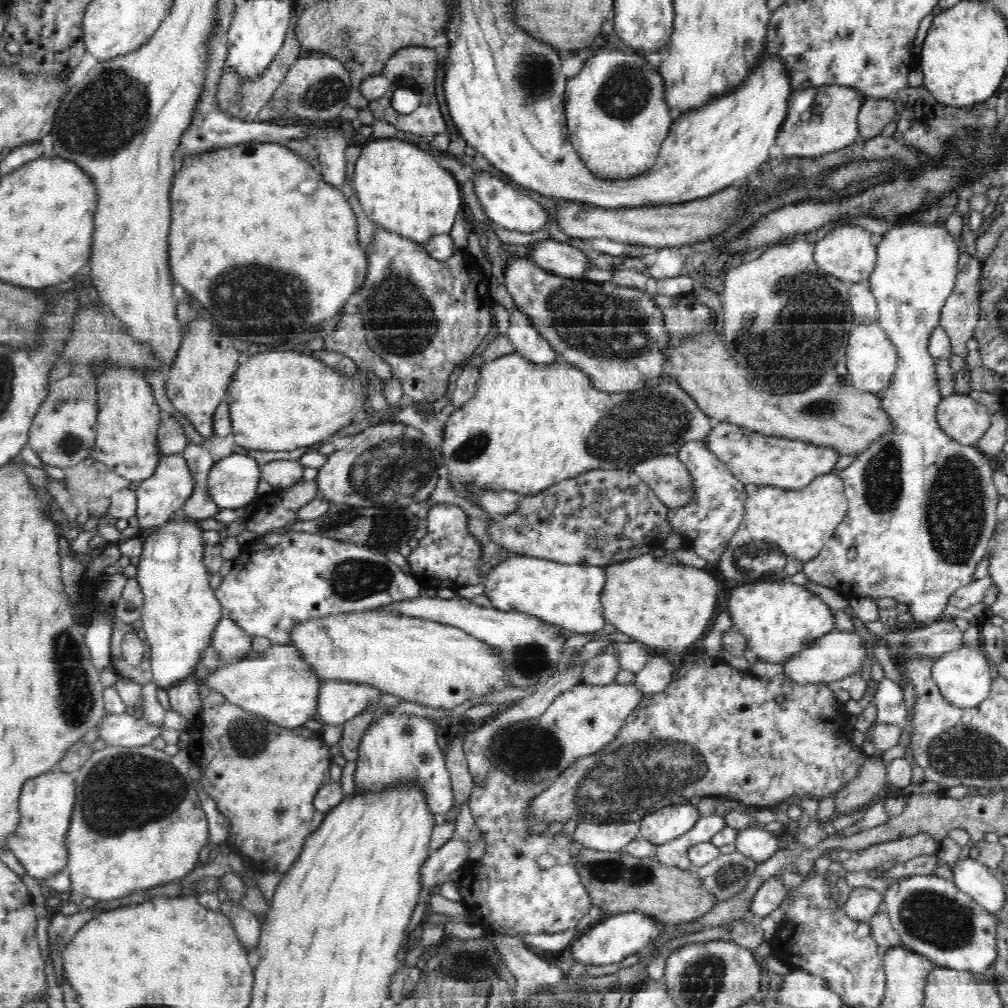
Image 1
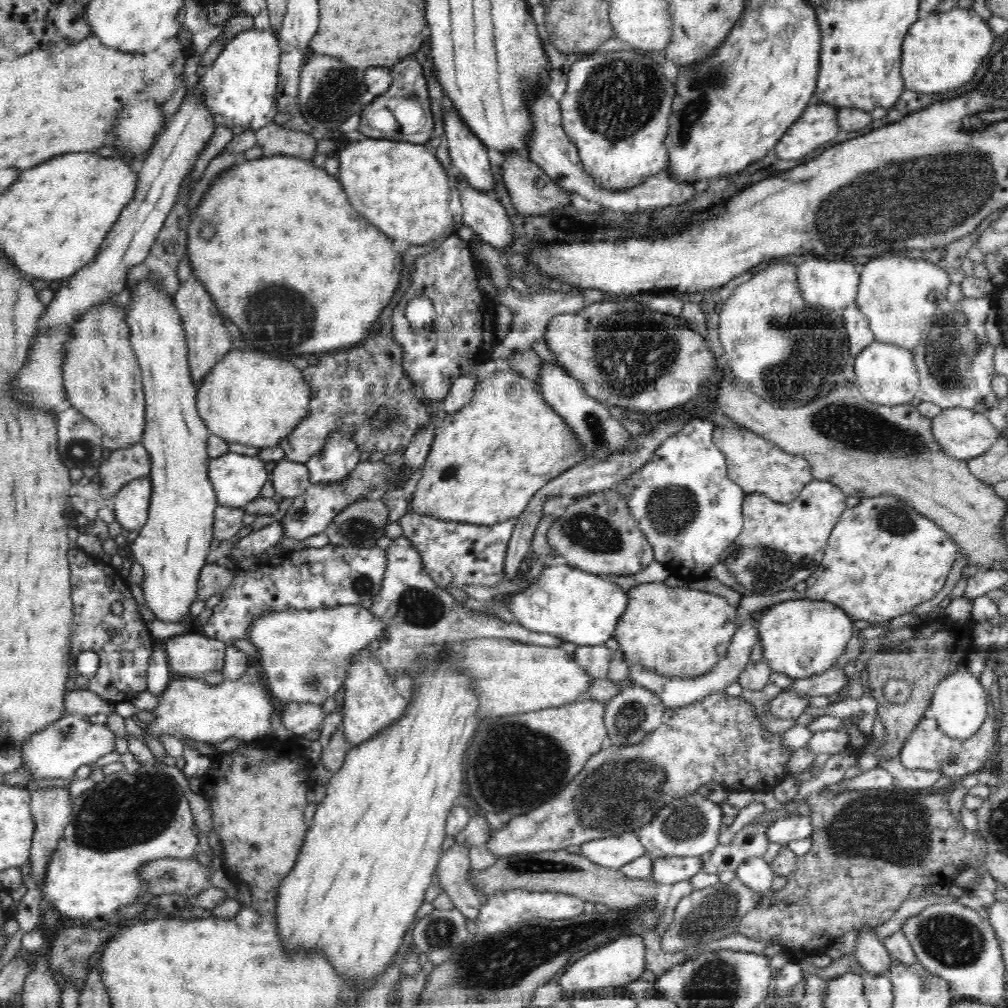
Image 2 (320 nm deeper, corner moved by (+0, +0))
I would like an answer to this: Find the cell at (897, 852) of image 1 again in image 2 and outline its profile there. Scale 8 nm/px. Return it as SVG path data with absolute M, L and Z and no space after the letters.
M825 785L818 792L807 796L807 805L813 828L812 850L798 857L796 868L785 876L786 886L782 890L764 893L755 908L749 910L737 926L737 932L748 938L766 941L766 944L780 944L785 953L791 954L789 962L800 963L810 954L826 954L826 948L830 948L836 938L860 926L882 926L904 901L912 897L910 891L914 886L932 887L937 883L950 886L956 876L920 878L920 866L944 872L946 862L940 860L950 860L950 854L954 854L956 860L964 860L964 868L956 868L956 872L978 868L969 891L979 891L977 885L987 871L984 862L989 852L987 842L979 831L968 831L961 821L956 820L948 805L947 790L918 794L916 789L912 789L902 794L894 788L830 791Z

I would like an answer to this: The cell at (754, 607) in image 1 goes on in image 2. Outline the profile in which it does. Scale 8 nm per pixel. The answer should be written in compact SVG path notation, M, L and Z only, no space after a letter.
M801 599L788 600L769 605L756 616L756 631L763 652L763 660L770 665L774 673L784 674L792 680L821 674L835 666L845 652L848 642L853 638L853 621L842 608L824 600Z

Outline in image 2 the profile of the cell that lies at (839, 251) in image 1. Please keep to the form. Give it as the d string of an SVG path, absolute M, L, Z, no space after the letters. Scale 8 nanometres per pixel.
M812 258L799 266L799 289L807 304L841 313L855 304L858 274L850 262Z

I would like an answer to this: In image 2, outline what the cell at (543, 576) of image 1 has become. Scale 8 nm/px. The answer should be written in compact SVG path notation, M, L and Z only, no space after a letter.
M568 565L542 569L540 584L544 586L540 590L540 602L524 596L516 598L516 602L511 602L509 598L510 610L521 626L583 646L605 644L608 639L615 637L618 618L628 604L628 596L618 585L608 581L605 576L568 568Z

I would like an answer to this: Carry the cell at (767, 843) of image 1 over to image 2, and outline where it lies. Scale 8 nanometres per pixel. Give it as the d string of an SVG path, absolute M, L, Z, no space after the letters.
M758 856L748 857L736 870L737 879L750 888L750 891L760 895L771 888L774 875L770 861Z

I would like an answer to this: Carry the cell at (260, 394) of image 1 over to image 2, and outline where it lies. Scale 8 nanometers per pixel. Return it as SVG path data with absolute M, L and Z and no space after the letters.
M240 346L229 351L228 356L215 364L212 372L204 378L202 386L196 392L199 415L207 424L211 434L221 436L226 442L237 442L248 446L276 446L294 432L300 422L304 422L311 414L312 388L303 376L302 366L290 364L282 358L268 358L267 354L256 354L252 360L252 352Z

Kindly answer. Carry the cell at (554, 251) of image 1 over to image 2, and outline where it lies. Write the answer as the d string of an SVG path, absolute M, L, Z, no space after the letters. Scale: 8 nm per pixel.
M458 176L454 190L462 203L463 225L472 228L482 242L498 250L512 252L512 226L507 209L492 193L481 193L470 187L464 176Z

